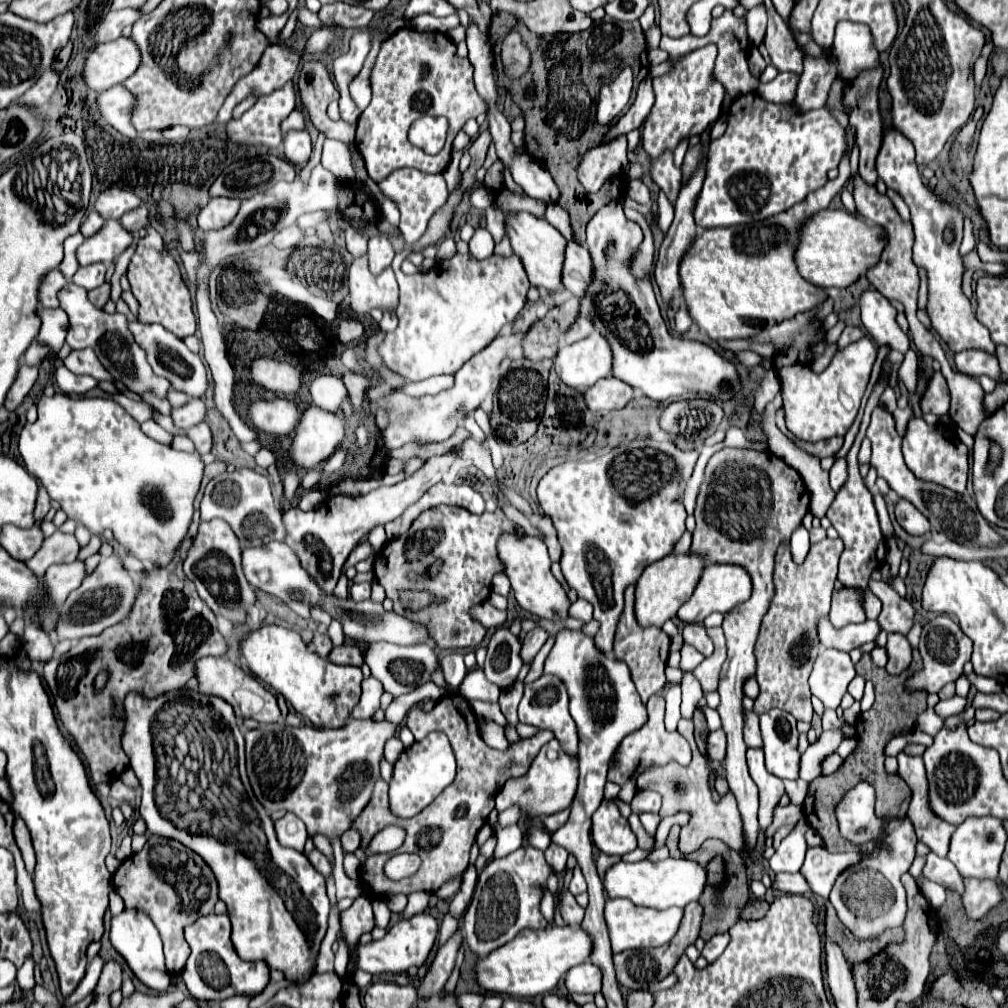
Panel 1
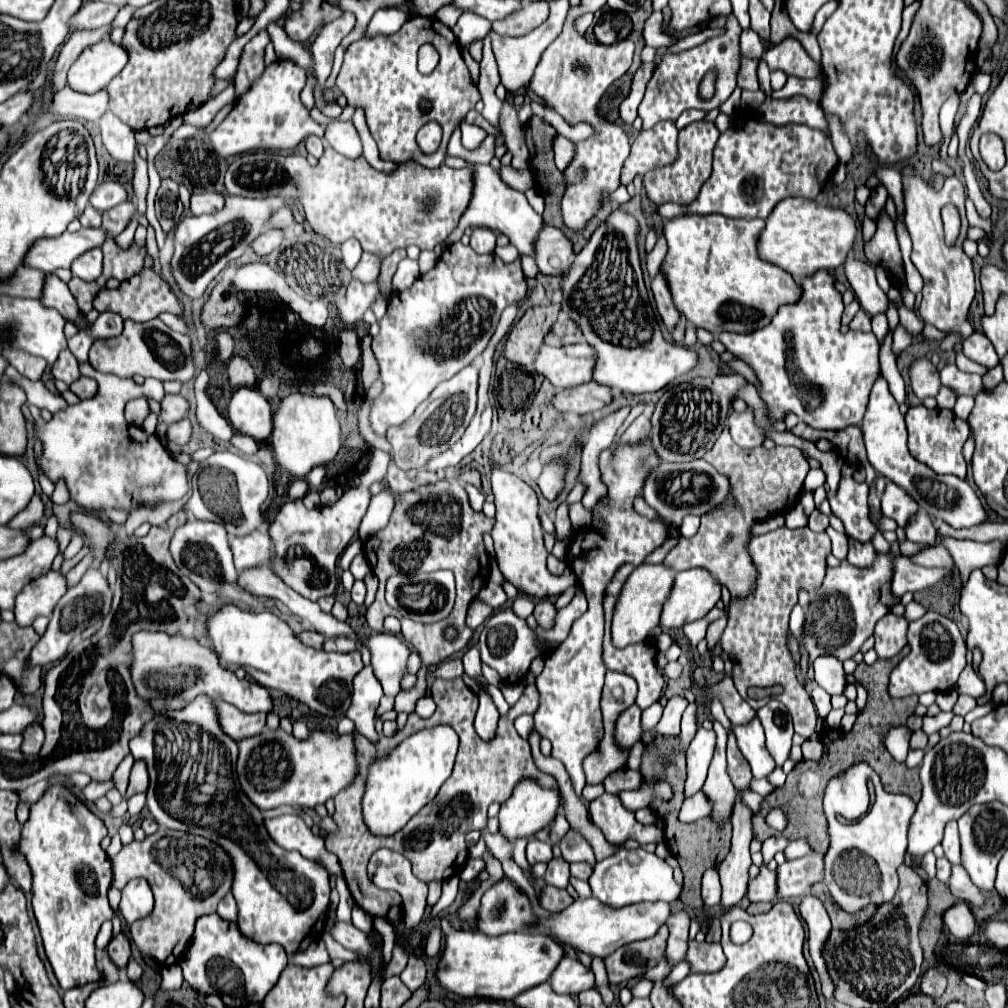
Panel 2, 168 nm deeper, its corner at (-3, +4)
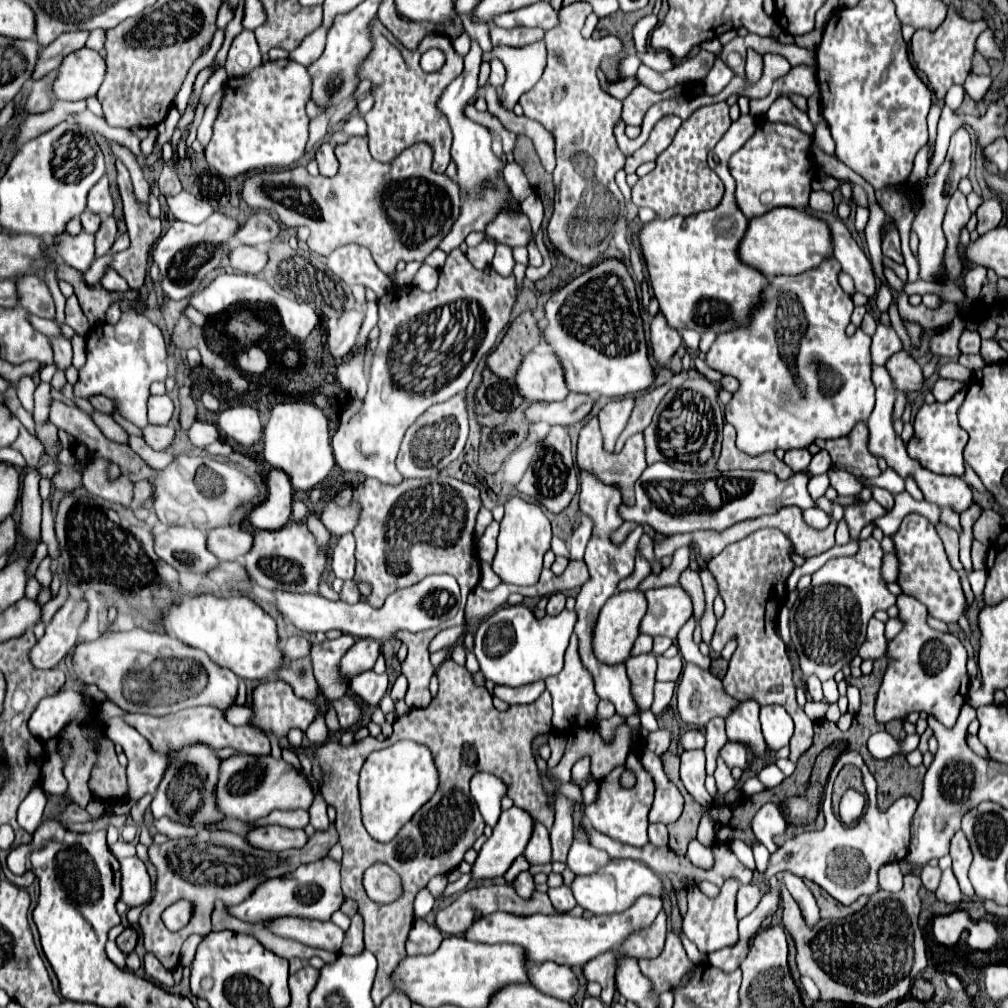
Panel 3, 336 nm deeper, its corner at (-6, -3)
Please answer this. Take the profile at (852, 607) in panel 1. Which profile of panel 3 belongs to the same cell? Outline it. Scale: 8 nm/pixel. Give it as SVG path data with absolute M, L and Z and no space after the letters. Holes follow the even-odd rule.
M867 538L859 542L859 552L849 558L835 558L829 560L825 566L821 566L813 574L813 582L807 590L799 592L799 600L795 608L791 610L791 640L795 644L795 650L801 660L801 670L803 678L807 676L817 676L819 680L829 680L833 678L839 670L851 664L851 660L857 656L861 644L865 642L865 632L867 632L867 622L873 618L877 610L889 610L895 606L897 596L893 596L887 590L887 580L881 576L881 566L883 566L883 548L875 538Z

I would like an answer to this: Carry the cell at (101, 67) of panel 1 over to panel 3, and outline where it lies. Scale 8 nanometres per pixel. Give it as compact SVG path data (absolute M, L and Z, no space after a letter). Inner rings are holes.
M81 48L79 52L73 52L67 56L59 68L59 78L55 80L55 96L61 100L87 100L97 94L99 86L105 80L107 72L107 62L105 58L91 48Z

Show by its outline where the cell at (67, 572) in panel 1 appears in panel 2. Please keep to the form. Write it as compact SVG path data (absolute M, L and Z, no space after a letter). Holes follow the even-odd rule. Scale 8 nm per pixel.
M48 571L36 581L30 581L14 599L14 621L26 627L32 625L36 617L50 617L64 593L66 579L58 571Z

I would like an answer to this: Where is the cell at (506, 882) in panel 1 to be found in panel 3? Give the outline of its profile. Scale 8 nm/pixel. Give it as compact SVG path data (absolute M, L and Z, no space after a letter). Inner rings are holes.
M535 824L535 836L531 836L531 844L527 844L527 848L525 848L525 858L531 866L551 862L549 830L543 828L543 824Z

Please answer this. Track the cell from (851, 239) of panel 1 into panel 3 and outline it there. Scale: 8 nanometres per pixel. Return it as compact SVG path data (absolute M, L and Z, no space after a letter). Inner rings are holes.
M779 206L749 220L747 234L739 246L739 258L765 276L795 276L817 268L825 258L833 258L831 230L825 220L815 218L813 214L791 206Z

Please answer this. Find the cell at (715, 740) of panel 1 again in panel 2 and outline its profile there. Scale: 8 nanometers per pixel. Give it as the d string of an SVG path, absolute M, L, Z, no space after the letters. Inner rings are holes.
M702 727L696 731L696 737L688 745L686 749L686 771L688 771L686 797L692 797L694 793L702 789L708 765L714 755L714 745L716 745L714 731L706 731Z

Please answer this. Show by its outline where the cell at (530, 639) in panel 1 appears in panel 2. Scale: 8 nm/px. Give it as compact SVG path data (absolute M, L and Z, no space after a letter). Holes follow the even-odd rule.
M540 599L536 603L534 617L536 617L538 625L542 625L544 629L550 629L550 625L554 625L554 615L556 615L556 607L554 607L552 599Z

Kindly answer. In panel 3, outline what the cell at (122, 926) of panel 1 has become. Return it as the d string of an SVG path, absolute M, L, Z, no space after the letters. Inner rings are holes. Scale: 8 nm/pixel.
M123 858L121 862L121 902L129 908L145 906L151 900L151 878L145 864L135 858Z

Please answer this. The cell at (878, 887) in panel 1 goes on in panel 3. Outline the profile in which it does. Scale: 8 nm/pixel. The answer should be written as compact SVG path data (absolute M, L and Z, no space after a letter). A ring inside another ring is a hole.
M869 768L861 770L861 772L863 772L863 784L867 790L867 812L863 812L863 820L859 820L859 824L851 824L851 826L841 824L841 820L831 810L833 784L825 786L825 790L829 788L827 798L823 792L825 828L813 830L813 832L803 832L791 840L787 840L775 854L771 854L769 868L763 874L763 880L767 882L773 874L787 872L787 874L783 874L783 882L785 882L787 890L791 892L791 896L795 898L795 902L799 904L807 926L819 924L821 914L819 914L819 906L817 906L811 890L803 884L801 878L815 882L829 896L833 896L837 902L849 906L859 896L871 896L871 894L879 892L881 890L879 880L877 880L879 868L883 864L889 864L889 862L903 860L909 852L909 826L911 826L913 814L917 810L917 802L911 796L901 796L887 810L879 810L879 806L877 806L877 782L875 782L873 774L869 772Z

